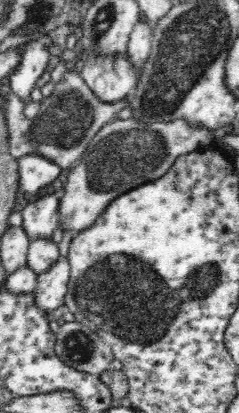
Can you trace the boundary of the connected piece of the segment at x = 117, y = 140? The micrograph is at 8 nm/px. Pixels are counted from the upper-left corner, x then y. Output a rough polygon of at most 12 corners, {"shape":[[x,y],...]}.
{"shape":[[114,120],[58,198],[59,227],[91,228],[115,196],[211,144],[185,121]]}

